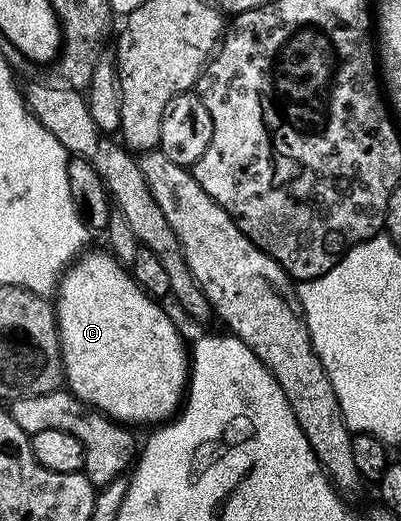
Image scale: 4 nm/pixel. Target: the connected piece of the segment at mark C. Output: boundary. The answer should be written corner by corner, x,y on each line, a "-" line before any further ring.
108,251
85,252
64,270
54,297
67,388
100,412
129,427
156,427
176,416
186,397
190,349
159,300
142,291
131,272

